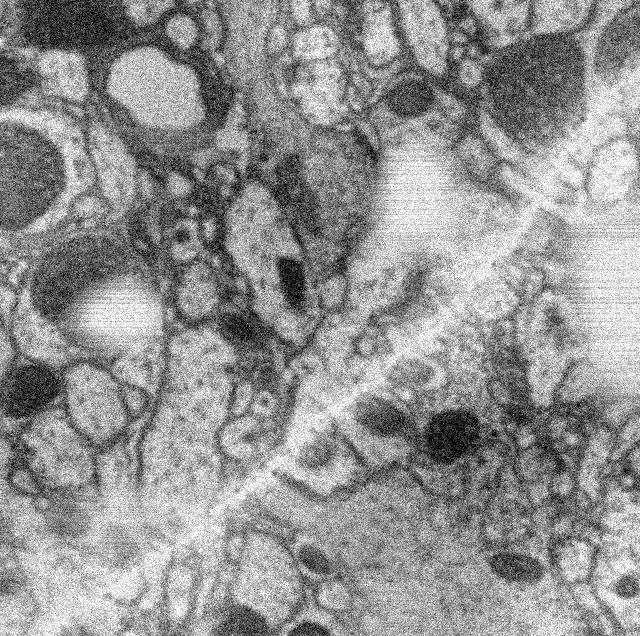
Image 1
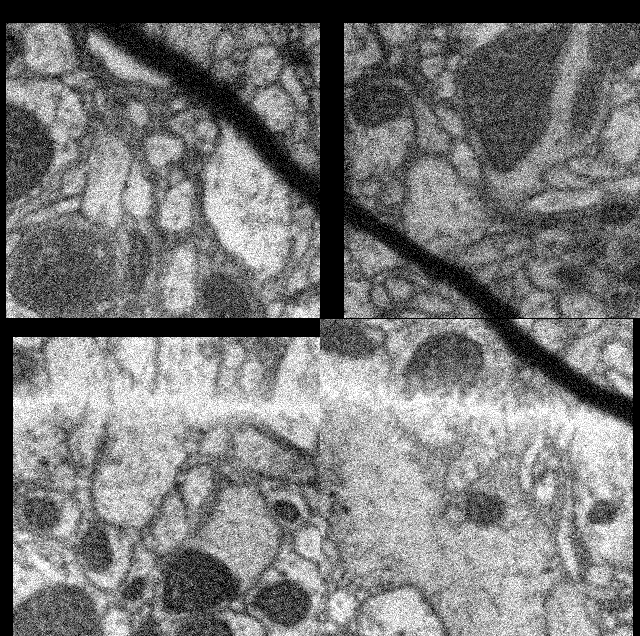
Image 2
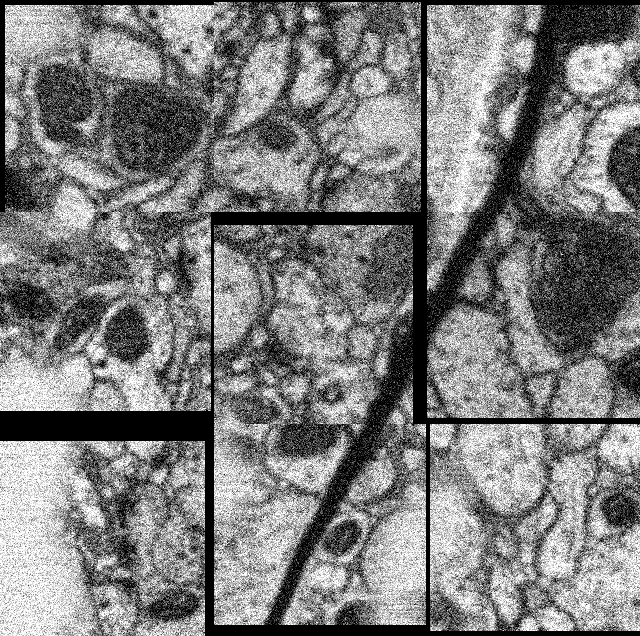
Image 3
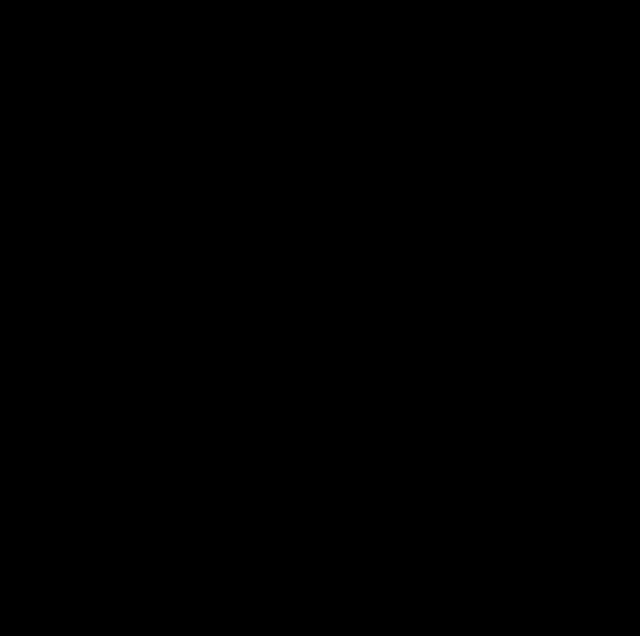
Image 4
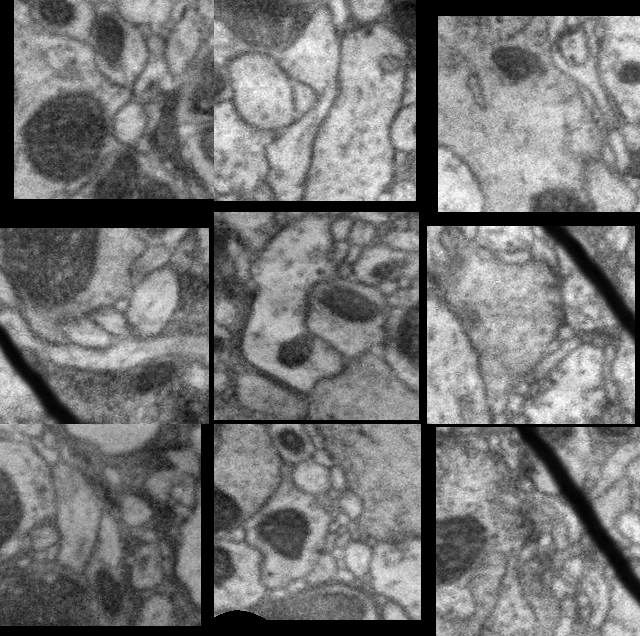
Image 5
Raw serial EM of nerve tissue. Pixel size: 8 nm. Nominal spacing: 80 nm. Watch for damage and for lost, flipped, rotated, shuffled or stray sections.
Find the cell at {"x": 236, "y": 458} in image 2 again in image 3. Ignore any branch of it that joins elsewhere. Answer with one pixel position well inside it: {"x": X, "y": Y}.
{"x": 373, "y": 484}

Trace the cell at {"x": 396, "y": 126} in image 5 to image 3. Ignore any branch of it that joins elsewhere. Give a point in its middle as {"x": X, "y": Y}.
{"x": 438, "y": 429}

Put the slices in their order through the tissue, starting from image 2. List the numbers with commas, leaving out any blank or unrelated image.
2, 5, 1, 3

